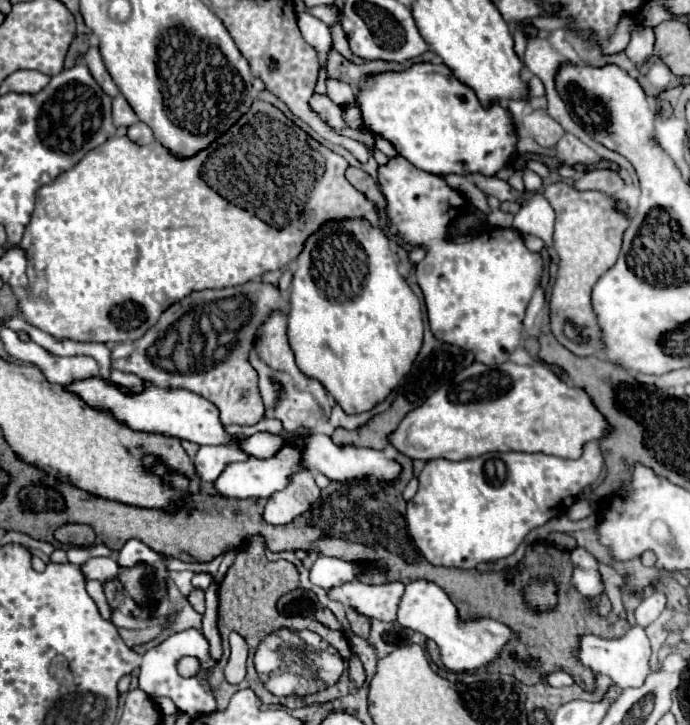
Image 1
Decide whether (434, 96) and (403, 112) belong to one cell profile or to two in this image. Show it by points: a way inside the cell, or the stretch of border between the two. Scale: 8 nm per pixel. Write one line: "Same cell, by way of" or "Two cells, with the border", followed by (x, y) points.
Same cell, by way of (418, 100)

